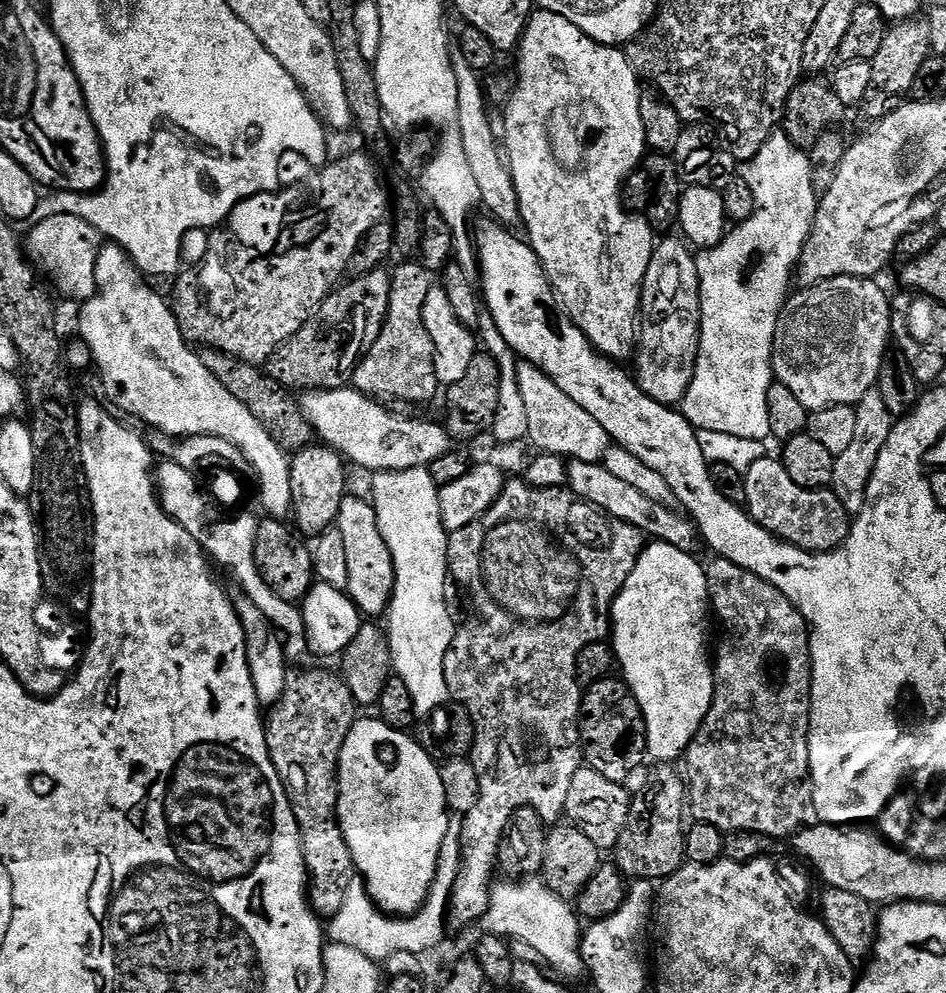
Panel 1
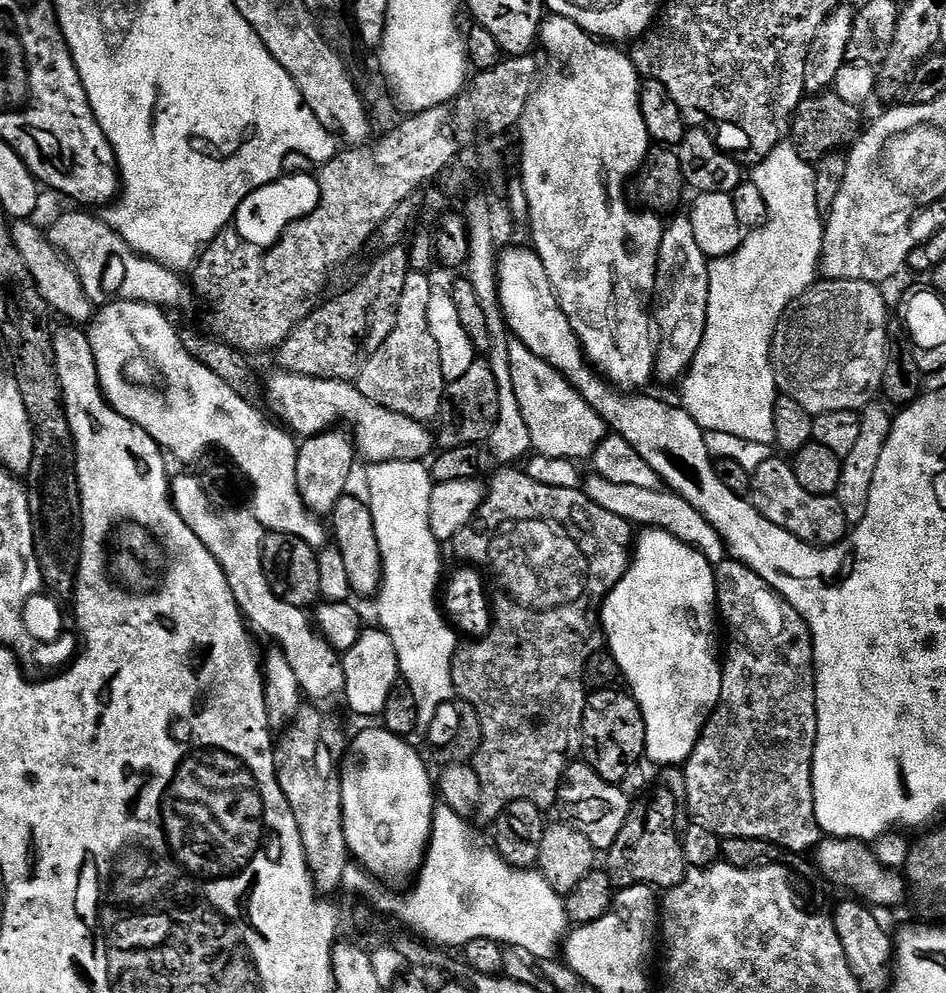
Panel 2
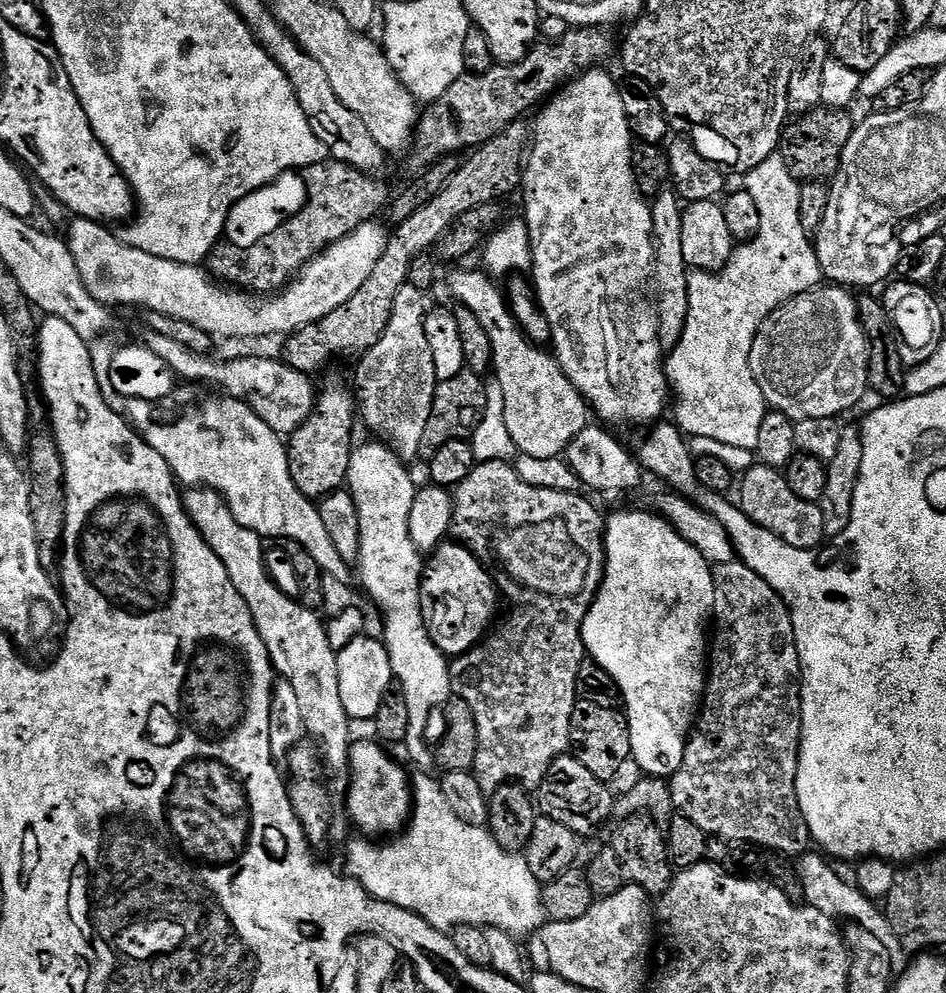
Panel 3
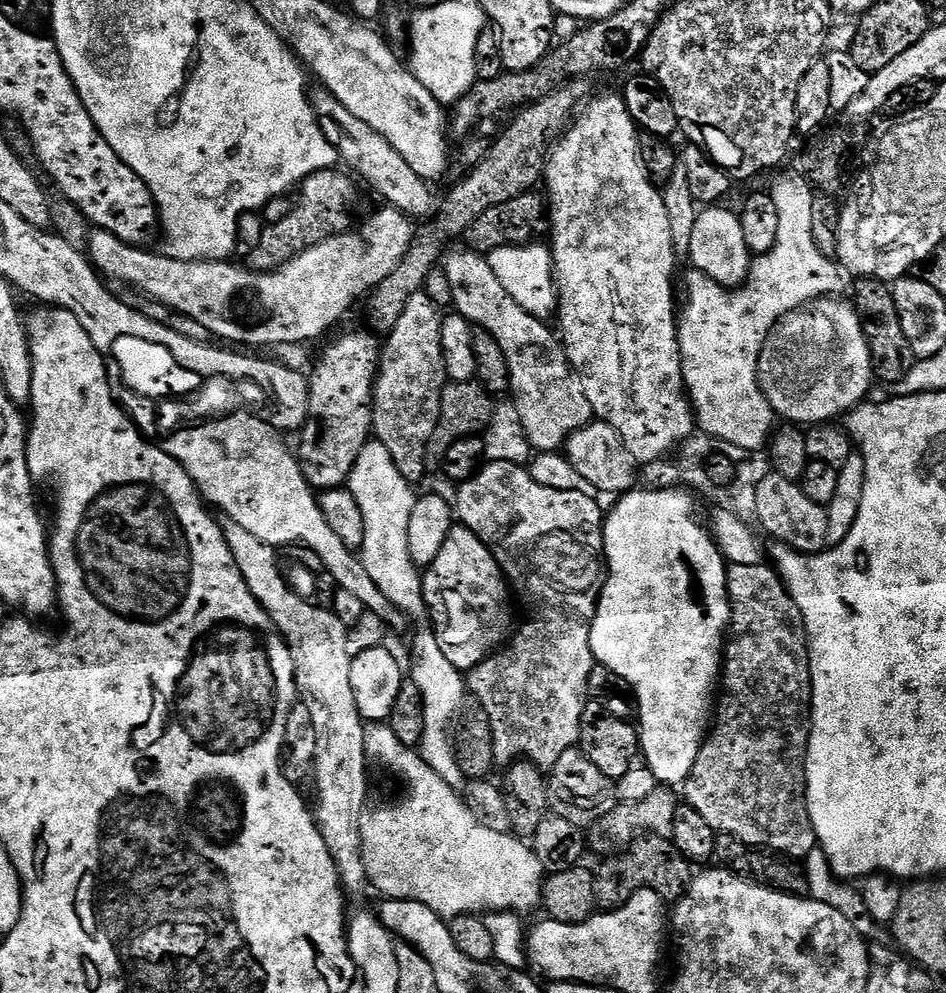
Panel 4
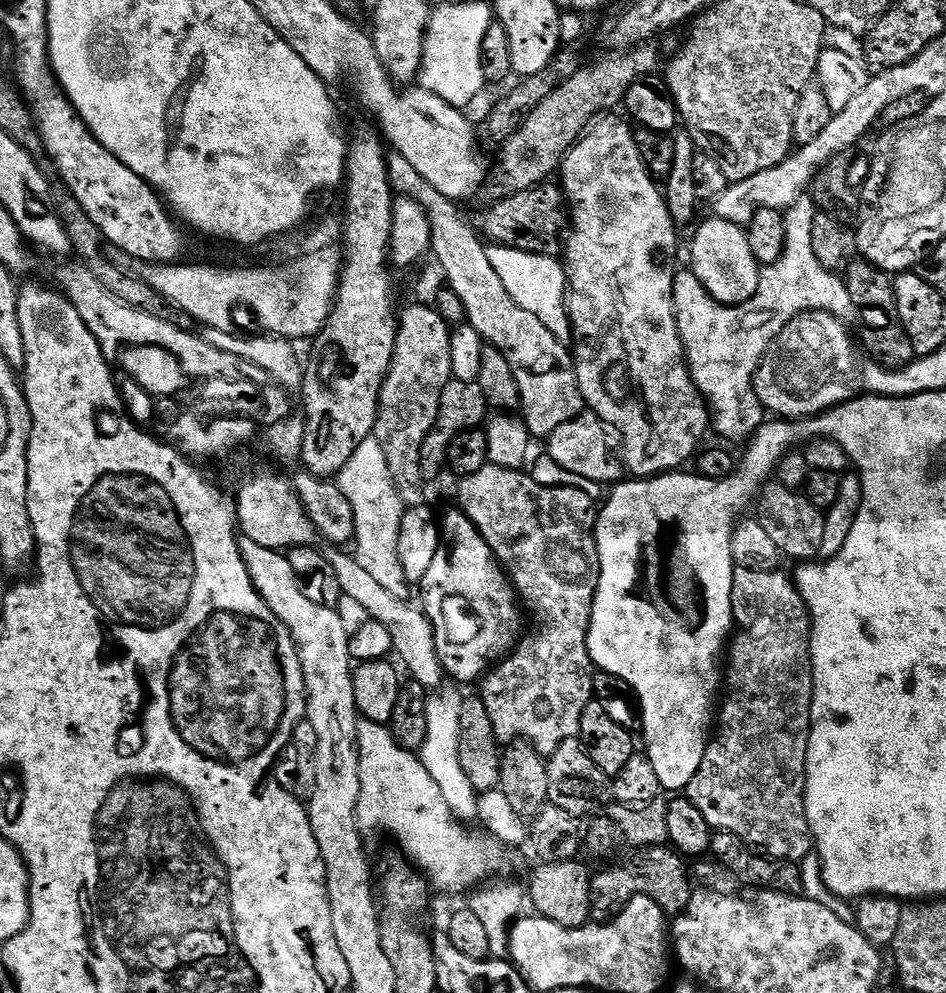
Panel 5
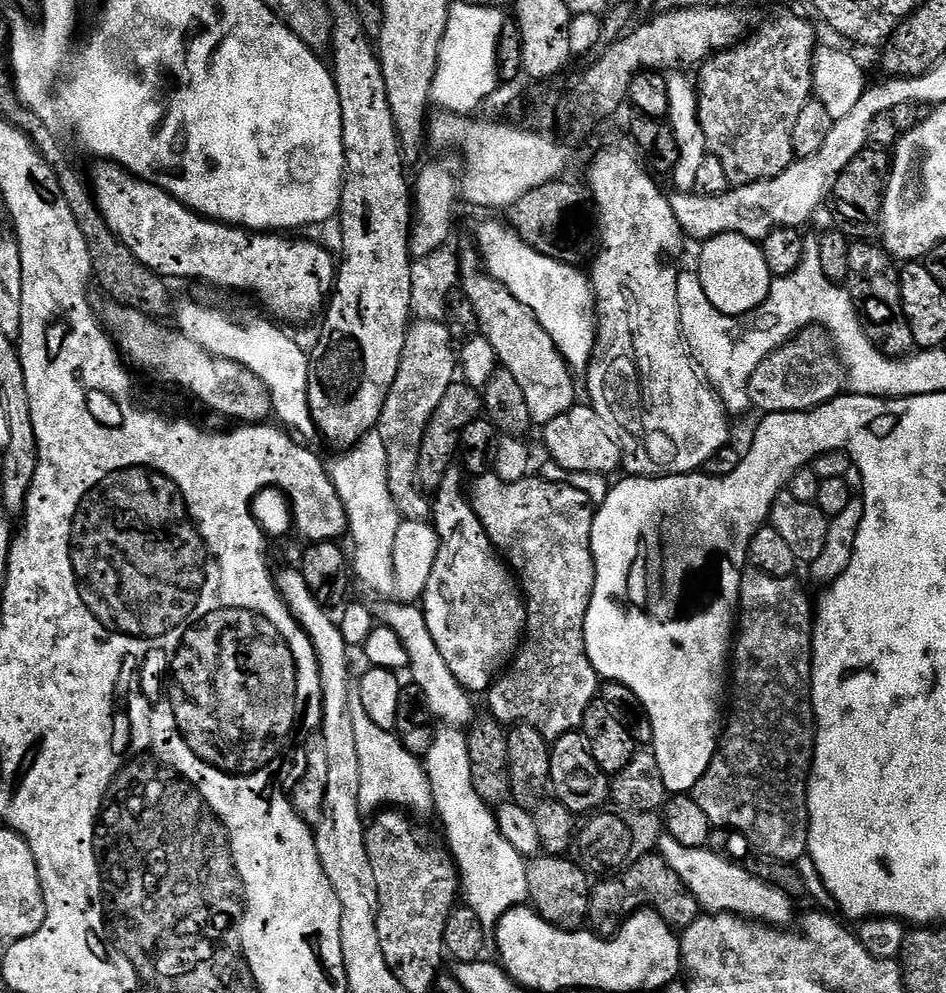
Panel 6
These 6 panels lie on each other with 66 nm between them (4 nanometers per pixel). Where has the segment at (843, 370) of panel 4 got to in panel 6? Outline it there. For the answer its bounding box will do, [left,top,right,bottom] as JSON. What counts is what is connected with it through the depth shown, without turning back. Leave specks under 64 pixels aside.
[748,326,845,414]

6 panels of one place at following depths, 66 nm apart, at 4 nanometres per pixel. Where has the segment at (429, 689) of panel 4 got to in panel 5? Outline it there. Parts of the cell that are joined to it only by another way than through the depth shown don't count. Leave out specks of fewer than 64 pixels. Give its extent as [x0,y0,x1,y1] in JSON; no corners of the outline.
[418,691,478,822]

